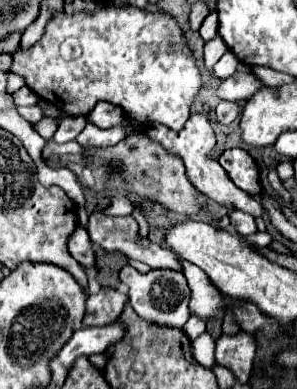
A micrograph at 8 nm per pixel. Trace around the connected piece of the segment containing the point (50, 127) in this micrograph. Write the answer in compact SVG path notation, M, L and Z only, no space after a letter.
M61 115L59 119L47 119L47 117L45 117L45 119L41 119L39 123L35 123L33 129L35 129L45 141L49 141L49 139L53 139L53 135L55 135L61 119L63 119L63 115Z

